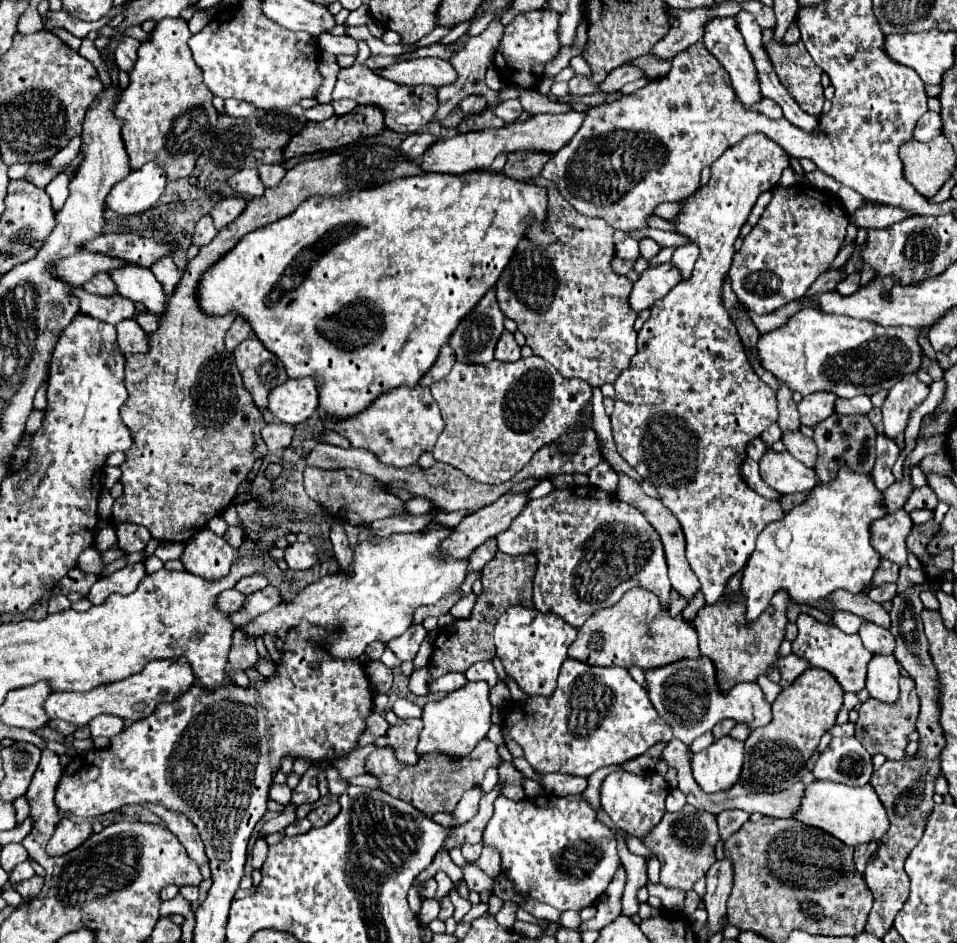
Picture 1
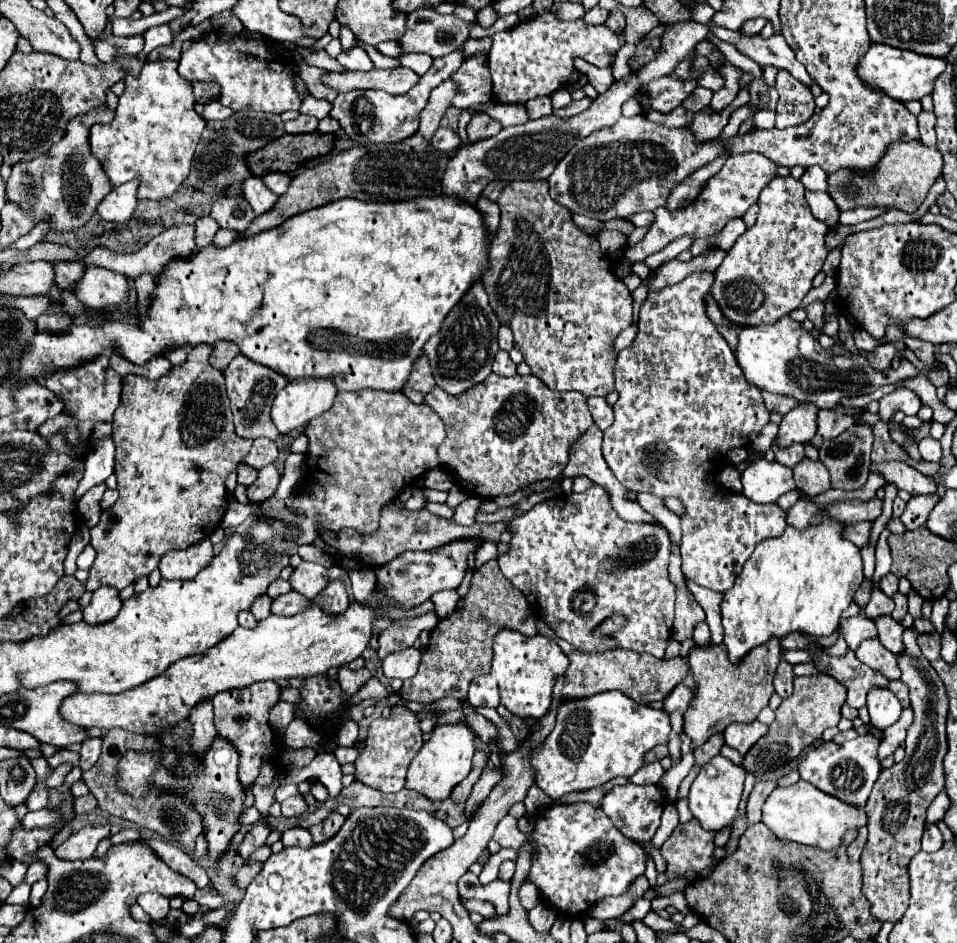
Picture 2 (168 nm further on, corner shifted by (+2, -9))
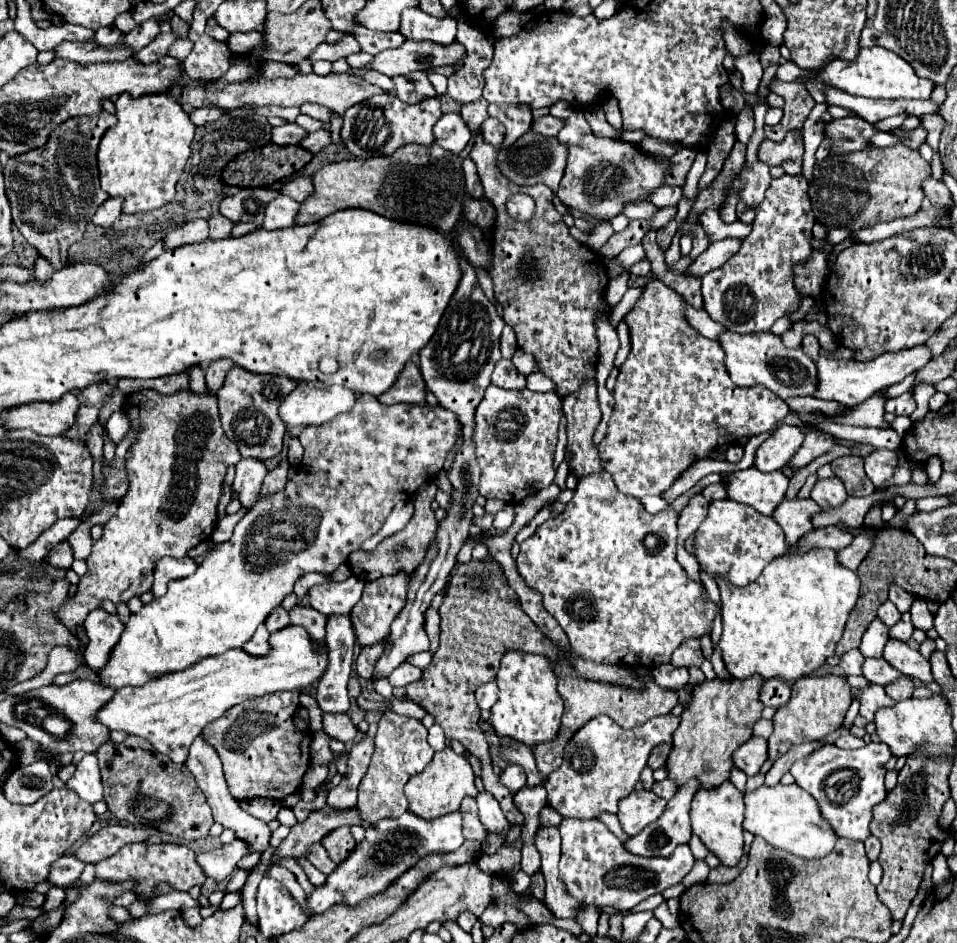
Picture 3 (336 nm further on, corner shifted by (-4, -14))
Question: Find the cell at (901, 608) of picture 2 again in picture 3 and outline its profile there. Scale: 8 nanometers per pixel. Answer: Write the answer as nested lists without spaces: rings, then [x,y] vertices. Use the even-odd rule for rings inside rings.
[[[903,614],[901,620],[899,620],[893,628],[889,628],[889,636],[895,638],[895,640],[903,640],[903,642],[907,642],[907,640],[911,638],[911,634],[913,634],[911,614]]]

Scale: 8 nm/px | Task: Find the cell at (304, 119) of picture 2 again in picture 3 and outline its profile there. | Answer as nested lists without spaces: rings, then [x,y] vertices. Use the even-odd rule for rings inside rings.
[[[283,124],[279,128],[271,128],[271,142],[279,144],[279,146],[289,146],[289,144],[299,144],[299,140],[305,136],[307,132],[297,126],[297,124]]]

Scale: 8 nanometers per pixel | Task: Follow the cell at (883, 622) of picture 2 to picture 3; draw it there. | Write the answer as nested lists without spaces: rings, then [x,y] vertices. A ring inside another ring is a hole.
[[[889,640],[885,650],[883,650],[883,658],[895,668],[899,670],[901,674],[905,676],[911,676],[911,678],[917,678],[925,684],[933,682],[933,676],[931,676],[931,668],[929,668],[929,662],[913,648],[909,648],[905,642],[899,642],[899,640]]]

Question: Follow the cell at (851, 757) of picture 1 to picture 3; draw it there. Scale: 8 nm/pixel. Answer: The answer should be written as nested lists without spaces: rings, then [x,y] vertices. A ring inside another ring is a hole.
[[[869,742],[859,750],[841,750],[827,744],[815,750],[811,756],[797,760],[789,772],[793,774],[795,784],[817,800],[821,816],[831,824],[835,836],[863,842],[871,836],[869,824],[873,820],[873,806],[883,802],[887,796],[883,778],[889,758],[891,752],[887,752],[887,744],[881,742]]]

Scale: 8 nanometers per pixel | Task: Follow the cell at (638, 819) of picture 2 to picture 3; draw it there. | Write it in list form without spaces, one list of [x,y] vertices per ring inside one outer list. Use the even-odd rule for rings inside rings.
[[[651,790],[631,792],[623,800],[619,800],[619,812],[617,818],[621,822],[621,828],[627,836],[637,836],[647,824],[655,822],[659,814],[663,814],[665,800],[655,796]]]

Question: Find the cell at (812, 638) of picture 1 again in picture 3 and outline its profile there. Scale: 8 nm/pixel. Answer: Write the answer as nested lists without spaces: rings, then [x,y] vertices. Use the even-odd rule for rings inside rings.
[[[869,684],[869,688],[865,688],[863,692],[859,692],[859,698],[861,698],[861,710],[859,714],[867,718],[867,722],[873,722],[875,718],[875,712],[879,708],[887,708],[887,706],[893,706],[895,700],[891,700],[883,686],[877,686],[877,684]]]

